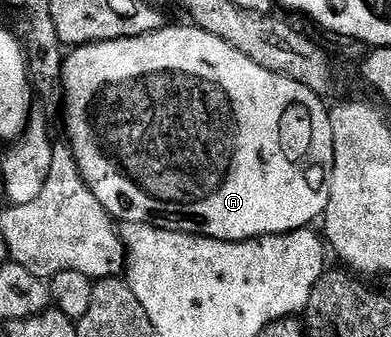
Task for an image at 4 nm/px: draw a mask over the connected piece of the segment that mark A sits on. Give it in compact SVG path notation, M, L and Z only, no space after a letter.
M164 27L140 37L80 45L66 54L61 80L61 116L67 120L66 140L85 183L97 195L101 207L119 223L145 223L218 241L252 241L254 237L292 233L314 226L327 209L333 171L333 127L328 106L323 106L324 98L293 79L257 67L253 59L245 59L241 51L229 47L225 39L217 39L217 35L209 35L198 27L190 28Z

